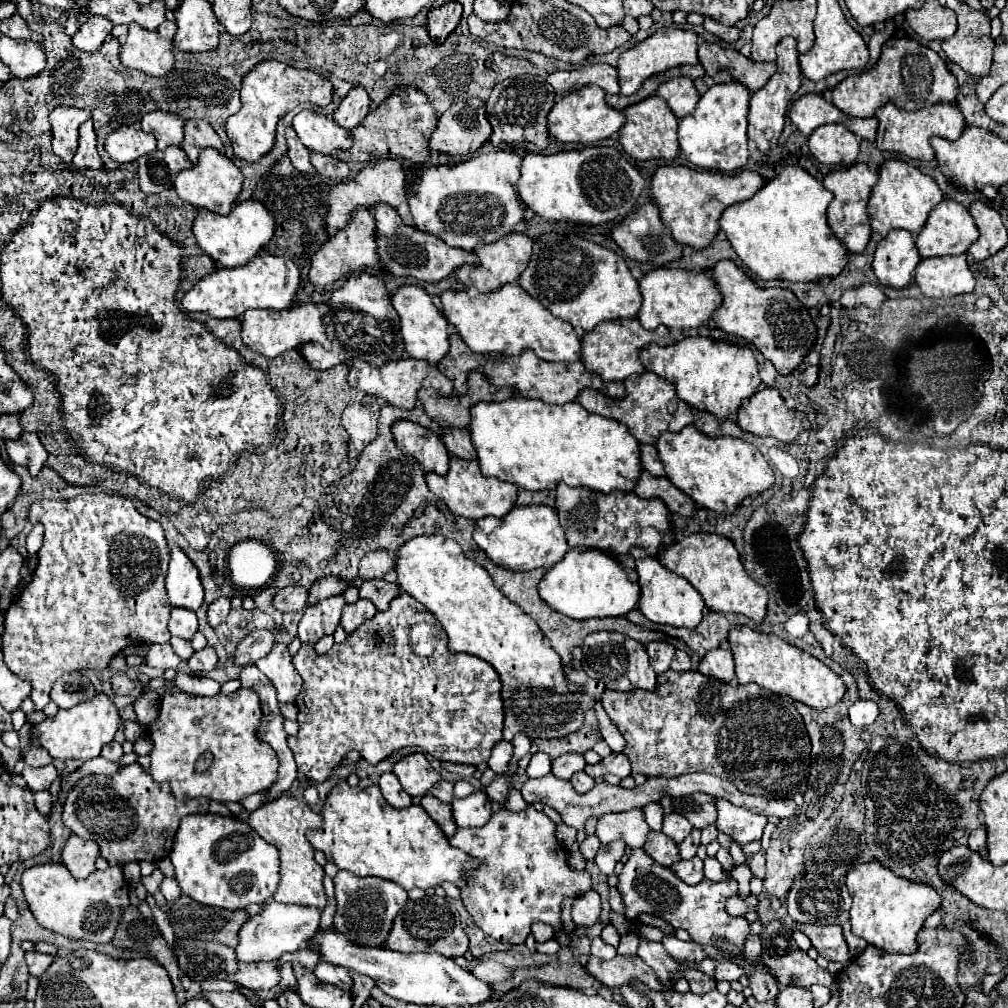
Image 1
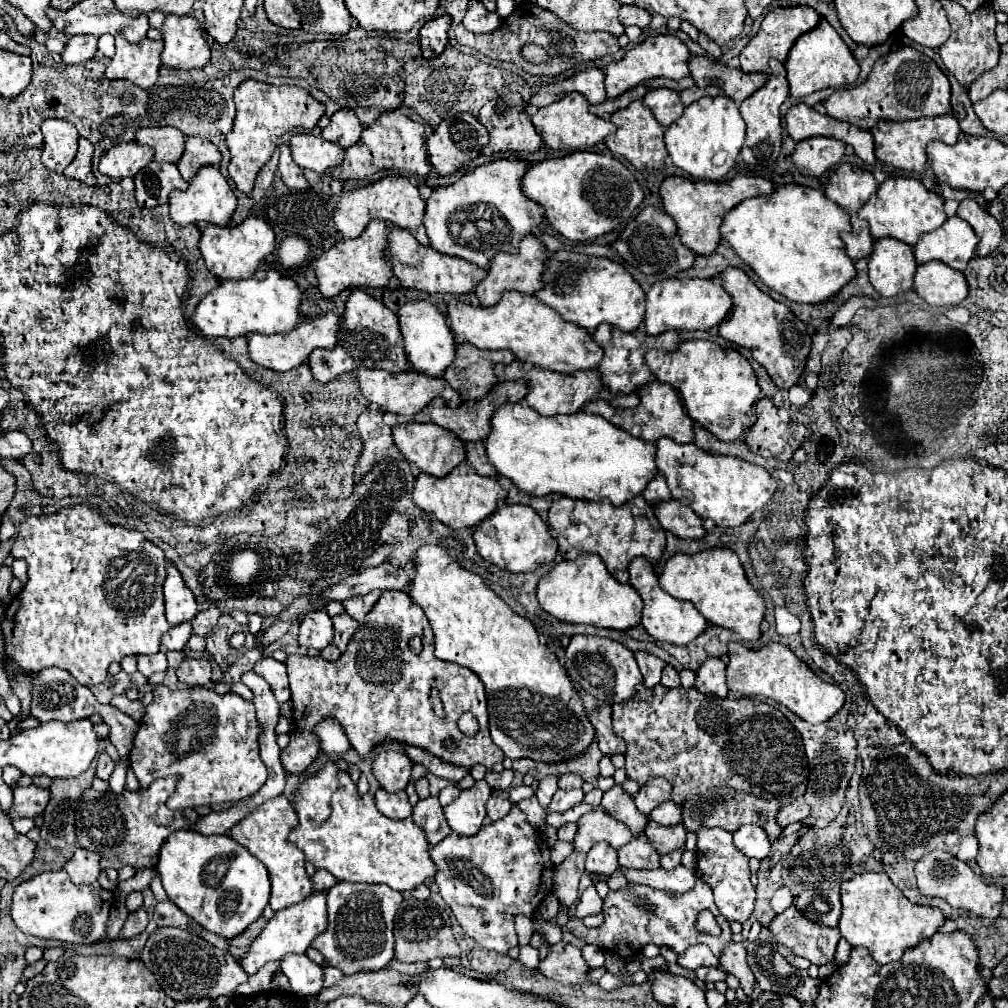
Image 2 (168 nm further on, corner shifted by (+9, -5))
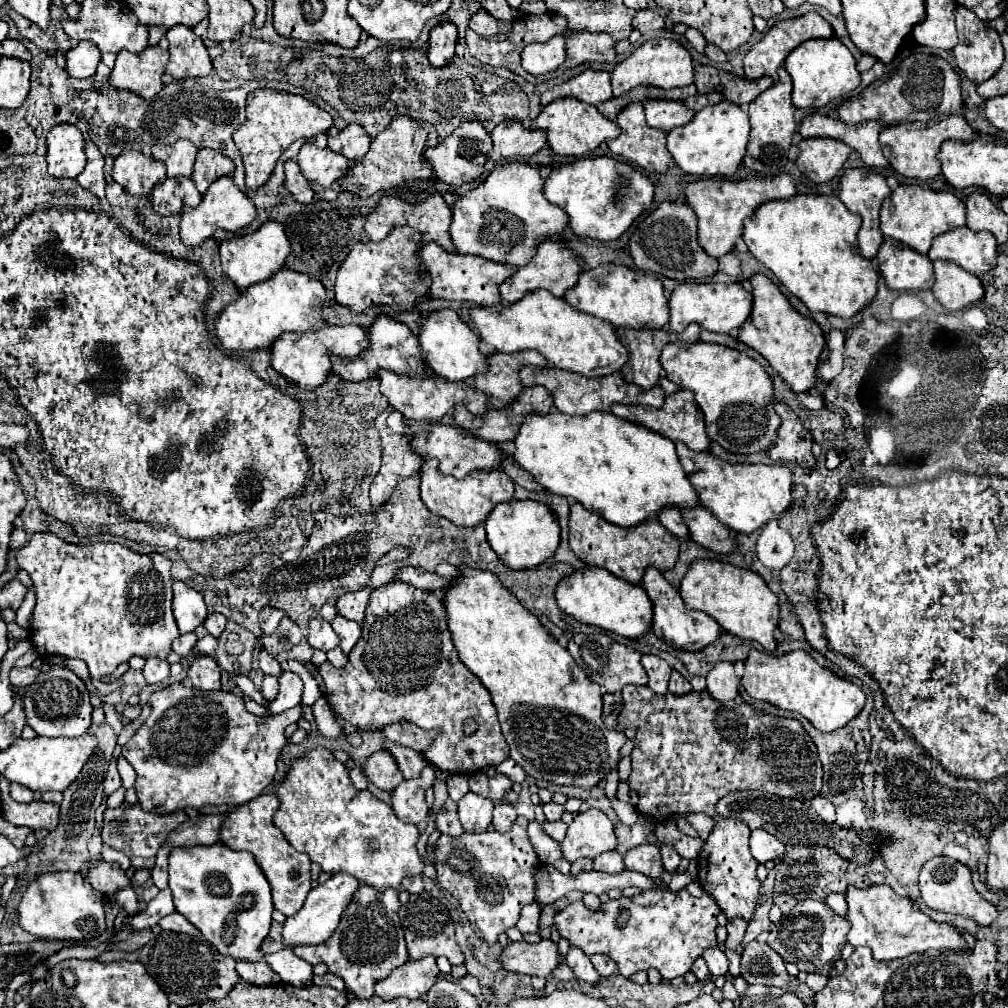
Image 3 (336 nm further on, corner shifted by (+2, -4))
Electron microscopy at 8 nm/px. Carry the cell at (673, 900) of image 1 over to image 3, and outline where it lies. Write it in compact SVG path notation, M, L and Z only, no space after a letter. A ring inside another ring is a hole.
M686 889L678 893L642 891L640 895L634 895L634 897L620 897L616 901L606 901L600 905L598 911L590 911L584 903L572 903L554 917L554 925L558 927L560 935L570 941L570 945L580 947L586 955L604 953L610 959L614 959L618 965L624 965L620 967L620 973L624 977L630 977L636 971L646 971L650 967L656 967L660 975L670 981L674 977L688 973L692 963L700 957L700 951L704 951L704 947L718 947L716 917L720 913L722 911L716 899L712 899L712 895L706 895L706 893L702 897L692 897Z

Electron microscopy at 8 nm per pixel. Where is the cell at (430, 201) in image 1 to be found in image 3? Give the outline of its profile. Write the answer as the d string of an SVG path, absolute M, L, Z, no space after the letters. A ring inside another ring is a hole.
M514 161L498 165L476 189L456 195L450 207L450 237L456 253L478 255L516 267L528 263L536 253L536 245L548 239L548 235L560 233L568 223L568 215L544 199L542 185L544 179L536 165Z

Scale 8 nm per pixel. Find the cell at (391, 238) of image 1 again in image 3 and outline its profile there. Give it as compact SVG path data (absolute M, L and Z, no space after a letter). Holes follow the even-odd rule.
M424 243L418 251L418 257L424 265L424 269L430 273L432 285L430 285L430 297L440 297L448 301L468 301L474 305L496 305L500 303L498 287L504 279L508 279L516 267L508 267L502 263L494 263L488 259L480 259L474 255L458 255L458 253L448 253L436 243Z

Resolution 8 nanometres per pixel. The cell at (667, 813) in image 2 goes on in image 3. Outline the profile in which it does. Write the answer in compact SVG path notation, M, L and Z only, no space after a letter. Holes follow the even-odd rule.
M684 813L684 819L698 831L698 835L702 839L708 837L708 833L712 829L712 817L708 817L704 813Z

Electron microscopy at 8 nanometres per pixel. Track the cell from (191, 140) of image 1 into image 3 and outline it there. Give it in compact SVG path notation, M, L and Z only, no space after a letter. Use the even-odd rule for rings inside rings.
M200 149L194 163L192 181L200 193L206 193L212 181L216 181L222 175L230 175L232 171L234 171L234 163L228 157L224 157L220 151Z

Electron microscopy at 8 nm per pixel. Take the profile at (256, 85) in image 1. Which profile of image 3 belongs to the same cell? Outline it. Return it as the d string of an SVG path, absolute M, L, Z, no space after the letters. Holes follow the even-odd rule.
M256 89L248 95L246 101L246 121L236 131L234 143L244 159L246 169L246 187L256 191L272 175L278 157L296 141L296 139L314 139L318 133L324 133L332 127L332 117L328 111L320 109L316 103L302 95L276 91L276 89Z

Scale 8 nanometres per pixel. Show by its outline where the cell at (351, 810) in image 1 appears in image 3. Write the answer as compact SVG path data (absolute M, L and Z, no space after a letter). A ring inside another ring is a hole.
M318 747L292 761L292 769L276 795L282 805L274 815L274 825L296 851L308 853L310 861L318 863L322 871L330 875L346 871L376 889L398 889L402 879L422 875L424 859L416 849L418 827L400 821L392 807L368 789L354 789L348 767L334 759L328 749Z

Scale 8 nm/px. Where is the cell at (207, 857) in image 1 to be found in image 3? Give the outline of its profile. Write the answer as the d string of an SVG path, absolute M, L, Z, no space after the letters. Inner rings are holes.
M224 843L176 847L170 857L170 889L174 907L224 955L244 961L266 961L282 981L294 987L308 987L314 979L312 965L285 948L276 953L260 953L260 941L268 935L272 923L270 883L264 877L256 859L246 851L234 851Z

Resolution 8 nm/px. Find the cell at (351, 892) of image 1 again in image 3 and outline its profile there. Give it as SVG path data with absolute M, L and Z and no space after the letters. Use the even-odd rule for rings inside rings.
M384 889L384 891L378 891L376 899L370 903L360 903L354 897L348 903L346 911L342 913L338 929L328 941L320 945L294 947L294 953L312 965L326 963L332 973L344 979L346 989L356 997L362 997L362 999L372 997L374 995L372 987L376 979L384 979L386 975L390 975L392 969L408 961L404 931L398 919L398 909L400 909L398 895L400 893L396 889Z

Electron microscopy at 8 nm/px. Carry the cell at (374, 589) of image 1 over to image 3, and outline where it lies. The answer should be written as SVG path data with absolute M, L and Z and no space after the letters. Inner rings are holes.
M364 587L360 591L350 591L350 593L340 595L338 601L336 601L338 613L344 615L344 617L348 617L348 619L352 619L352 621L356 621L356 623L364 621L370 593L372 593L372 589L370 587Z

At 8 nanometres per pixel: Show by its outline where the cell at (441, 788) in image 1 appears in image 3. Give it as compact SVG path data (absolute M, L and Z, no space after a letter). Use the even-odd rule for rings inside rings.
M386 741L384 743L384 749L388 749L394 755L394 759L398 763L404 779L416 779L416 777L420 777L422 775L422 769L428 765L428 761L420 753L408 749L408 747L402 747L398 743Z

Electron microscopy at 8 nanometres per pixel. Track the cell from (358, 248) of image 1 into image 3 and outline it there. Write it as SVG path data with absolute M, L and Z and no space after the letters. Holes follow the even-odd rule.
M394 227L390 235L380 243L356 243L354 249L346 255L346 259L338 267L336 275L336 301L354 309L356 313L366 311L372 303L390 305L394 311L410 311L418 297L428 295L430 279L426 271L420 271L418 265L418 249L422 245L422 237L412 227Z

